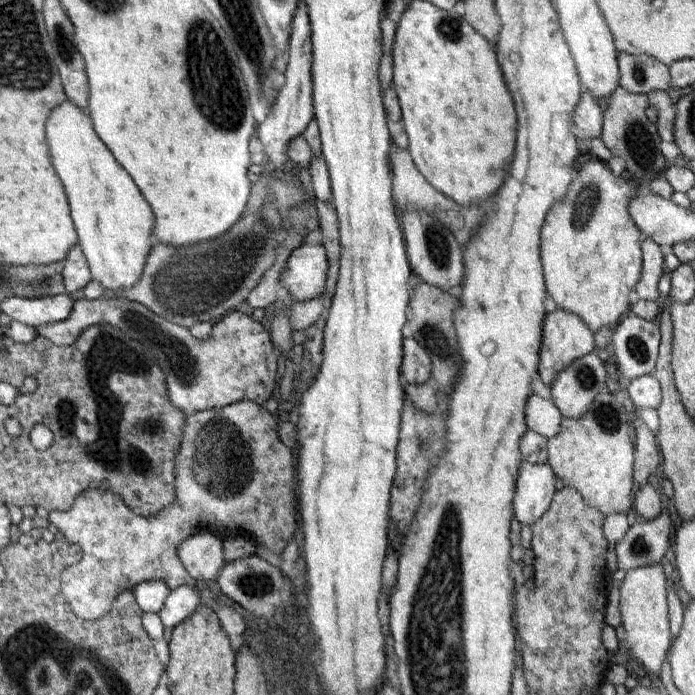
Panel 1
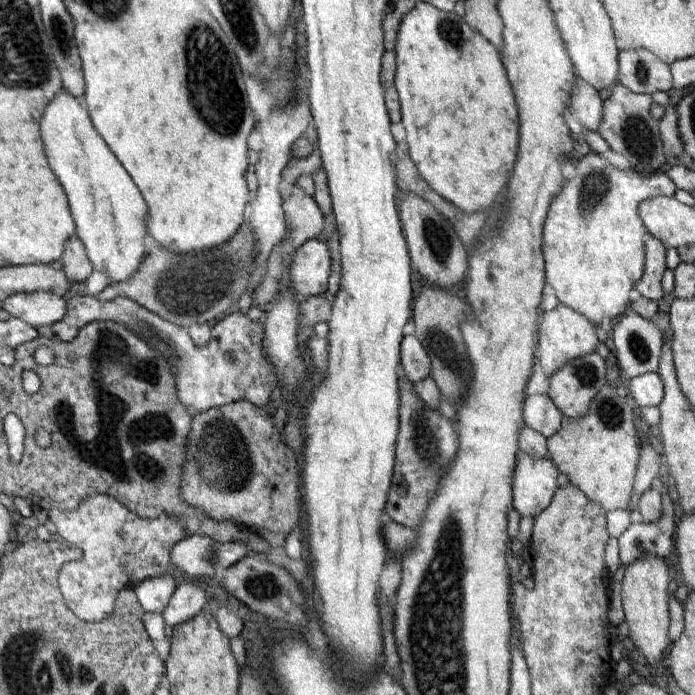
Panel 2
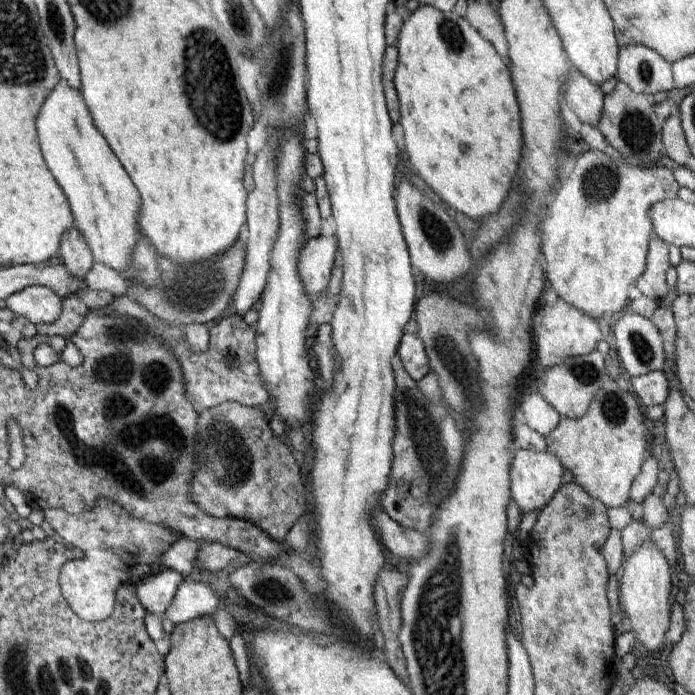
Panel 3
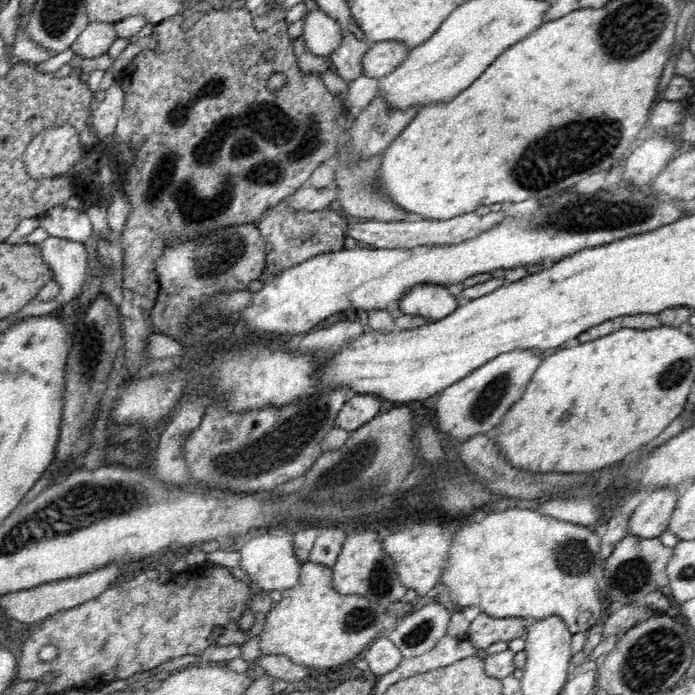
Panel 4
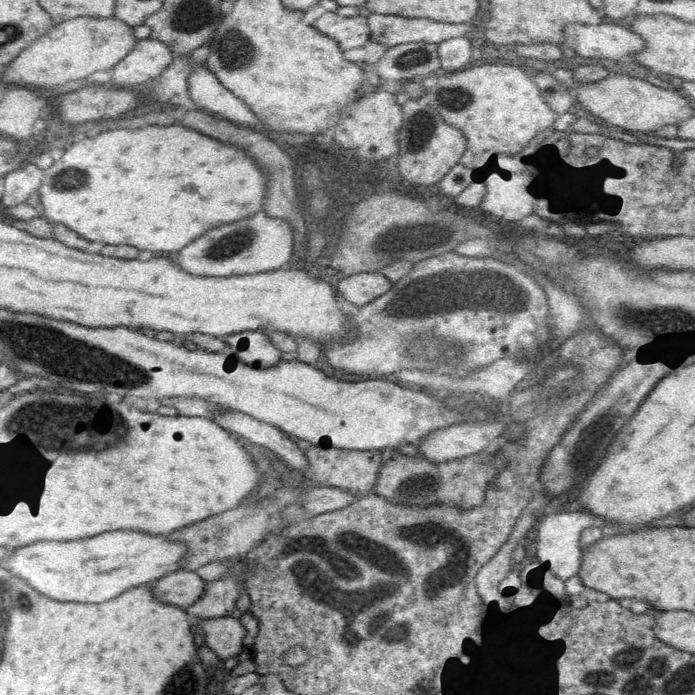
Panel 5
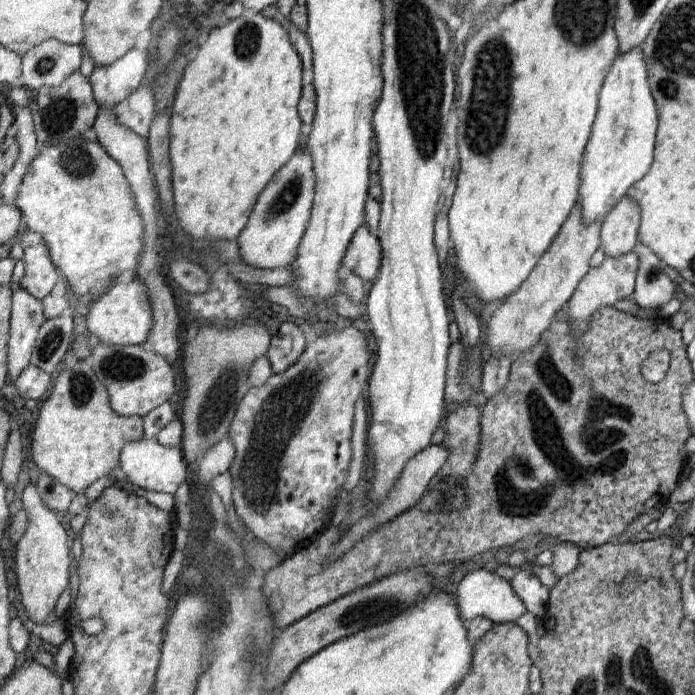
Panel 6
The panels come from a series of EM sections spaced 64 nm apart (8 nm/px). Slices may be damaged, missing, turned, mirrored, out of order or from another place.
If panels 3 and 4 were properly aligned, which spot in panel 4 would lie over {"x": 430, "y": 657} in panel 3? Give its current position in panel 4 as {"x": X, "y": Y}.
{"x": 66, "y": 501}

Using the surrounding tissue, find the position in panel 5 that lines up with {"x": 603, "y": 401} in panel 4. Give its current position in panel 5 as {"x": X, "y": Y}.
{"x": 144, "y": 185}

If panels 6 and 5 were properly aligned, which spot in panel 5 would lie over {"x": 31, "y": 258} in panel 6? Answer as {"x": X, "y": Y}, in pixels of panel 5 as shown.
{"x": 331, "y": 20}

